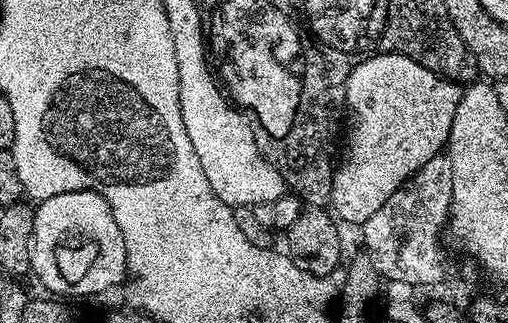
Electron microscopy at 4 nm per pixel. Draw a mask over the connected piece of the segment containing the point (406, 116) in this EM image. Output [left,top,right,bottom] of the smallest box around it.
[332,53,462,226]

